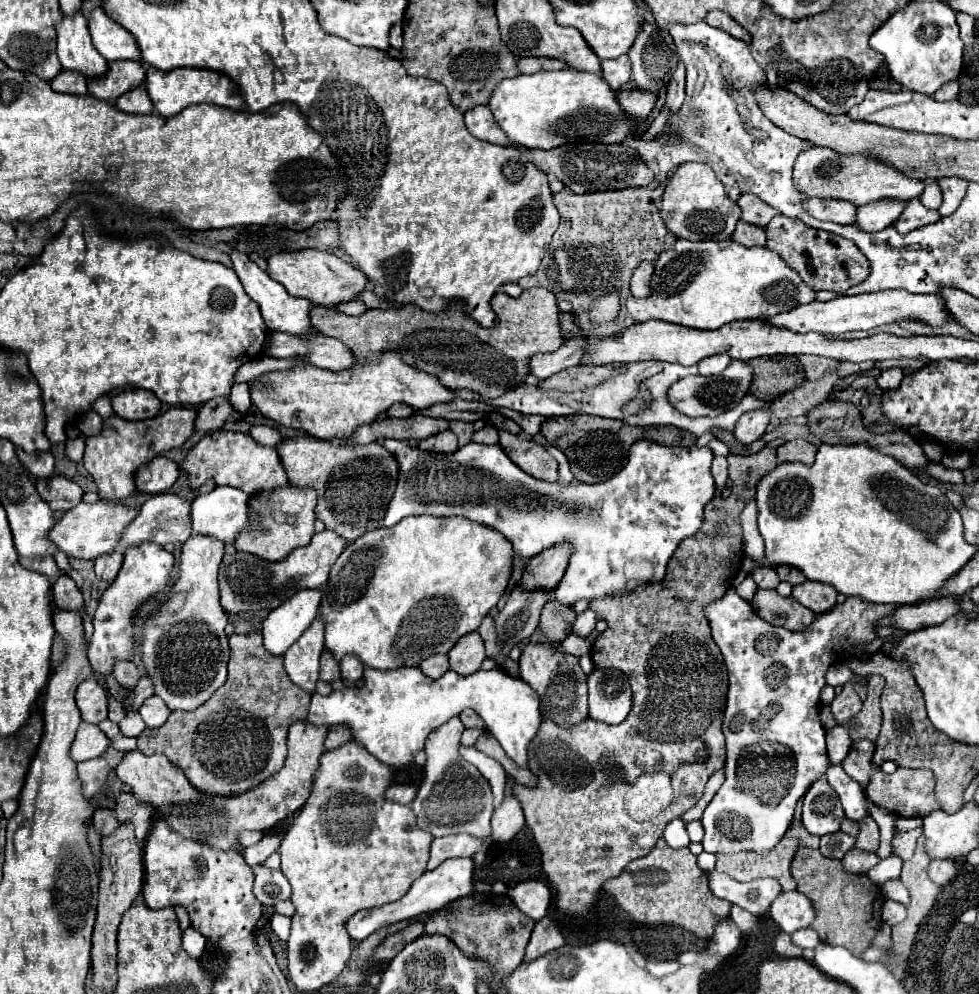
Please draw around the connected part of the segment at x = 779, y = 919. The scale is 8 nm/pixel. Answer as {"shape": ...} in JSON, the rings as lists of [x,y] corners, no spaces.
{"shape":[[[798,890],[780,892],[772,902],[768,914],[786,934],[808,928],[816,916],[812,902]]]}

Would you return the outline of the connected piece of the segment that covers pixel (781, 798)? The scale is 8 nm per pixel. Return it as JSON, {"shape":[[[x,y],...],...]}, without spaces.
{"shape":[[[728,590],[720,600],[712,602],[710,606],[706,606],[706,616],[710,620],[710,628],[712,628],[712,638],[716,642],[716,646],[720,648],[722,656],[724,656],[724,664],[728,668],[728,702],[726,702],[726,712],[724,712],[724,722],[722,722],[722,732],[726,736],[726,750],[728,750],[728,758],[726,758],[726,780],[724,784],[720,786],[720,790],[716,792],[716,796],[712,798],[712,802],[708,804],[708,808],[704,810],[704,816],[702,816],[702,826],[704,826],[704,840],[702,840],[702,846],[706,852],[712,852],[715,854],[718,860],[720,854],[736,854],[736,852],[756,852],[760,856],[768,854],[780,840],[782,836],[786,834],[786,830],[790,828],[792,824],[792,816],[794,816],[794,810],[796,810],[796,804],[798,800],[806,794],[806,790],[816,782],[820,780],[822,776],[828,778],[828,784],[838,792],[842,806],[844,806],[844,814],[846,818],[850,820],[860,820],[868,814],[868,808],[866,808],[866,800],[862,796],[862,788],[858,782],[854,782],[842,768],[842,764],[832,764],[830,758],[828,758],[828,752],[826,752],[826,742],[824,742],[824,736],[826,736],[826,730],[822,728],[820,720],[818,720],[818,706],[820,706],[820,690],[826,686],[826,672],[832,664],[836,664],[836,660],[840,660],[840,656],[844,654],[846,646],[856,646],[860,642],[872,642],[876,638],[876,620],[878,618],[884,618],[884,616],[890,616],[894,612],[894,606],[890,604],[870,604],[870,602],[864,602],[860,598],[848,598],[842,606],[834,606],[834,610],[822,614],[822,616],[816,616],[814,624],[810,628],[806,628],[804,632],[790,632],[786,628],[780,628],[780,626],[772,626],[768,622],[764,622],[750,606],[750,602],[742,600],[736,590]]]}

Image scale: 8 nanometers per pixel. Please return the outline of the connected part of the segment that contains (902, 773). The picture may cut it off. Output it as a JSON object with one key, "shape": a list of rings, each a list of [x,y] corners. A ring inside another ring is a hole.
{"shape":[[[898,768],[894,774],[884,774],[882,770],[878,770],[866,788],[866,796],[874,804],[884,806],[894,814],[900,812],[900,816],[926,816],[940,808],[936,794],[934,794],[934,786],[936,786],[936,780],[930,770]]]}

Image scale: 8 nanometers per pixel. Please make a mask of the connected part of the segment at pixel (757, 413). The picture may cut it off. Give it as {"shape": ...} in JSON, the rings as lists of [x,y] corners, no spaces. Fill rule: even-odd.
{"shape":[[[760,408],[760,410],[752,410],[752,412],[746,412],[740,416],[740,420],[736,422],[736,428],[734,428],[734,436],[740,444],[748,446],[752,444],[754,440],[762,438],[764,432],[766,432],[766,426],[768,426],[768,420],[770,420],[770,412]]]}

